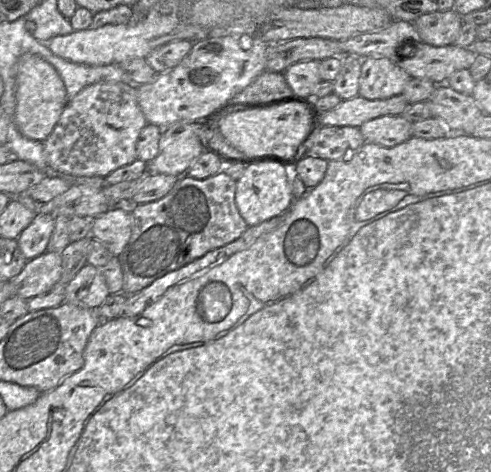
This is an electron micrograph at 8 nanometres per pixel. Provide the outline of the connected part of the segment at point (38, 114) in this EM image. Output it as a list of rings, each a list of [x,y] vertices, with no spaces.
[[[24,54],[17,63],[17,89],[13,122],[28,139],[44,141],[52,133],[68,104],[65,85],[56,69],[36,54]]]

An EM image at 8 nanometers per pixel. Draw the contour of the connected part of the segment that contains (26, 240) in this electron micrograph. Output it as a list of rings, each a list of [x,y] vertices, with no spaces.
[[[37,214],[32,222],[21,232],[17,242],[27,261],[47,251],[54,227],[55,217],[52,214]]]

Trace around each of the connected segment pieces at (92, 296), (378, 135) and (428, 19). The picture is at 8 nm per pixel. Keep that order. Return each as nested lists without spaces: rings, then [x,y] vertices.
[[[87,263],[67,284],[64,302],[96,310],[109,295],[102,268]]]
[[[401,115],[381,116],[359,127],[365,142],[383,147],[394,147],[411,137],[411,125]]]
[[[454,9],[434,11],[413,22],[422,43],[435,47],[454,44],[463,24],[462,16]]]

